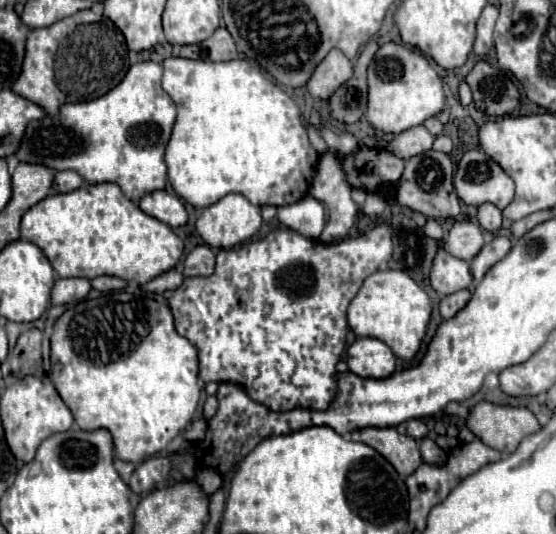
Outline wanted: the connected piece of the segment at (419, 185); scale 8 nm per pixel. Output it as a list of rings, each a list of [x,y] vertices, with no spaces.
[[[427,151],[425,157],[413,157],[405,163],[405,171],[399,179],[397,185],[397,203],[405,205],[413,211],[423,213],[425,217],[455,217],[459,215],[459,199],[455,197],[453,183],[451,183],[451,173],[453,173],[453,163],[449,155],[439,153],[439,151]]]

